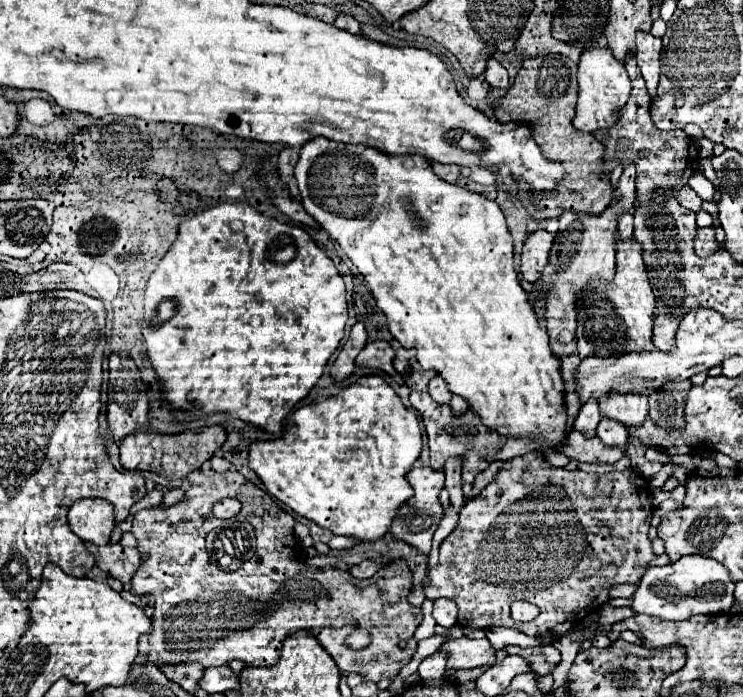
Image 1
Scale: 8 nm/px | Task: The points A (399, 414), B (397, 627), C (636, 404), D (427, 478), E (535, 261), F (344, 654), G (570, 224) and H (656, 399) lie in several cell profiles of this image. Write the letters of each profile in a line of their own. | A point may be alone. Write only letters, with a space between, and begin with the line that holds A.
A
B F
C
D
E
G
H

